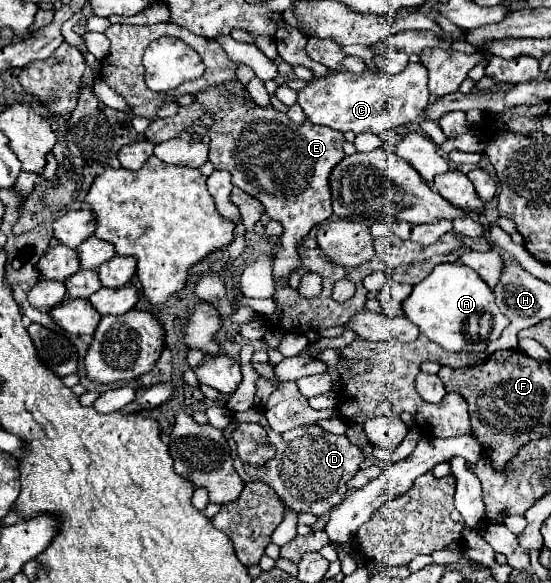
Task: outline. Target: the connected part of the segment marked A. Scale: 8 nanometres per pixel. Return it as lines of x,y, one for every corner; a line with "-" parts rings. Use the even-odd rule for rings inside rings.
460,263
436,265
426,279
414,285
402,309
422,335
448,351
486,351
486,345
498,339
508,325
508,317
500,313
492,289
474,269
-
484,317
488,317
488,323
484,323

